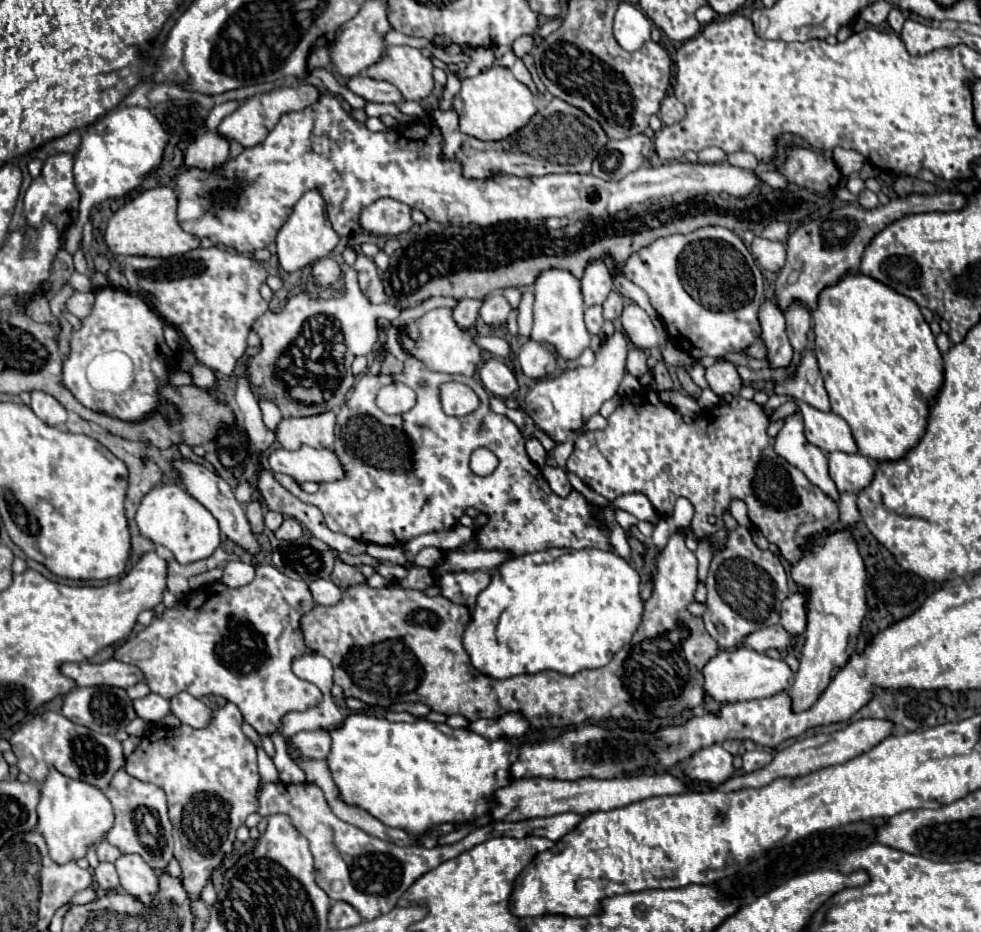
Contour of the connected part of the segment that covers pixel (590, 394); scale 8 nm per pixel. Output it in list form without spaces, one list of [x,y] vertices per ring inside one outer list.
[[[616,331],[612,337],[602,341],[592,367],[576,367],[566,373],[560,373],[560,377],[546,377],[540,383],[536,383],[526,395],[524,411],[534,419],[536,425],[540,425],[540,429],[554,443],[568,441],[574,435],[574,431],[588,421],[590,415],[600,411],[604,401],[612,399],[618,393],[618,385],[626,373],[626,353],[628,339],[624,331]]]

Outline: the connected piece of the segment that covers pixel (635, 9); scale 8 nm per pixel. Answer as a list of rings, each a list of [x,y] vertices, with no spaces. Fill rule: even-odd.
[[[620,3],[614,17],[614,37],[626,51],[636,51],[650,39],[650,21],[638,5]]]

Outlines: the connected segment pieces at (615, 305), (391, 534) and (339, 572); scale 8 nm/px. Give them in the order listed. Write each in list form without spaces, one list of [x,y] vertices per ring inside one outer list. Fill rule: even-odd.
[[[612,291],[612,293],[608,295],[608,299],[604,301],[604,319],[610,319],[610,321],[618,319],[620,313],[622,313],[624,303],[626,303],[624,297],[622,297],[618,291]]]
[[[408,357],[404,371],[398,375],[360,375],[350,391],[348,401],[342,405],[340,413],[336,415],[336,441],[332,449],[342,463],[342,469],[344,469],[342,479],[334,483],[322,483],[318,493],[314,495],[306,493],[288,475],[274,473],[274,479],[300,501],[316,505],[322,511],[330,531],[344,533],[364,543],[394,547],[394,545],[404,545],[410,539],[430,531],[436,531],[436,533],[450,531],[458,523],[460,515],[464,515],[464,509],[474,507],[480,513],[488,515],[488,523],[474,537],[478,549],[506,551],[512,557],[542,551],[548,547],[572,547],[572,549],[596,547],[604,551],[614,551],[614,547],[610,545],[610,529],[606,527],[604,519],[598,515],[598,507],[592,505],[576,489],[572,489],[568,497],[558,497],[550,489],[546,479],[542,477],[540,467],[528,457],[524,443],[526,443],[524,435],[506,415],[498,415],[490,411],[484,387],[476,383],[472,377],[464,377],[464,375],[450,377],[450,375],[434,373],[420,359]],[[392,381],[402,381],[416,391],[418,401],[412,411],[404,415],[386,415],[384,411],[378,409],[378,405],[374,403],[374,397],[382,385],[388,385]],[[446,381],[460,381],[472,387],[476,395],[480,397],[480,407],[464,417],[448,417],[442,411],[440,399],[438,399],[438,385]],[[478,447],[490,449],[500,461],[490,477],[478,477],[470,469],[470,455]]]
[[[336,557],[336,565],[334,565],[334,571],[332,571],[332,581],[334,581],[340,589],[346,589],[348,585],[364,583],[366,577],[362,575],[362,571],[360,571],[358,567],[352,567],[352,565],[344,563],[340,557]]]

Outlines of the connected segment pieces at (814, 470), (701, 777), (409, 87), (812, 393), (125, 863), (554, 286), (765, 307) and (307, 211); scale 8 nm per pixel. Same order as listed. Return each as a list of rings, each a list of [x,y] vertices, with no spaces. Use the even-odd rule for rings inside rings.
[[[794,411],[784,419],[780,433],[776,435],[774,451],[786,459],[790,465],[798,467],[816,487],[820,487],[828,497],[838,501],[838,489],[828,475],[828,459],[824,451],[808,443],[802,429],[802,413]]]
[[[710,745],[692,755],[682,773],[700,783],[710,783],[714,787],[726,783],[732,777],[732,755],[722,749],[722,745]]]
[[[390,45],[382,59],[366,69],[366,75],[396,85],[406,101],[422,101],[434,87],[432,71],[432,61],[420,49]]]
[[[806,347],[802,351],[796,375],[784,383],[778,383],[774,387],[774,391],[778,395],[790,395],[796,401],[804,401],[804,403],[812,405],[814,409],[830,411],[830,401],[828,401],[828,393],[824,389],[822,373],[818,369],[818,361],[810,347]]]
[[[122,853],[116,861],[116,871],[120,877],[120,885],[126,893],[136,895],[142,903],[150,903],[152,895],[158,891],[158,875],[156,871],[140,857]]]
[[[548,269],[534,281],[534,329],[532,339],[554,345],[556,353],[564,359],[578,359],[584,349],[590,347],[590,333],[584,325],[584,301],[580,293],[580,281],[570,271]]]
[[[764,299],[758,311],[760,321],[760,341],[766,345],[766,359],[772,369],[788,369],[794,357],[794,349],[790,347],[786,335],[784,311],[778,301]]]
[[[308,191],[300,197],[300,201],[294,205],[290,217],[278,231],[278,237],[276,237],[278,261],[284,271],[292,273],[292,271],[298,271],[298,269],[314,263],[316,259],[328,257],[330,251],[338,245],[338,241],[340,241],[340,237],[332,229],[328,217],[326,217],[326,203],[324,203],[322,195],[318,191]]]

